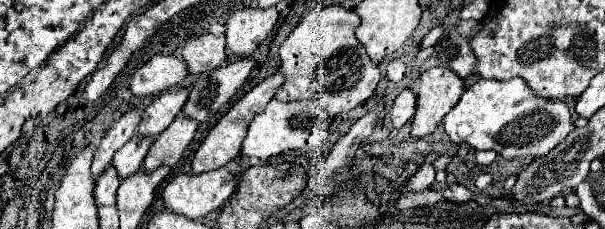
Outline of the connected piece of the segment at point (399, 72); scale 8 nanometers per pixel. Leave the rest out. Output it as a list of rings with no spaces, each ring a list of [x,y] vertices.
[[[394,59],[388,63],[388,79],[394,83],[400,83],[404,79],[406,73],[406,65],[400,59]]]

